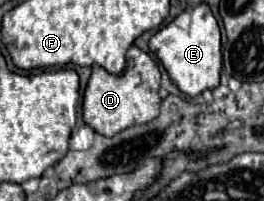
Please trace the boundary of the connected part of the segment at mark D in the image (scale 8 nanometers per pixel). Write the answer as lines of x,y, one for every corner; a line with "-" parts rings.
131,46
127,50
125,72
121,72
117,76
95,66
93,74
87,82
85,94
83,94
85,124
103,136
115,136
117,132
121,132
129,126
151,122
155,116
159,116
159,104
161,104
159,78
161,78
161,74
159,74
157,64
137,46

